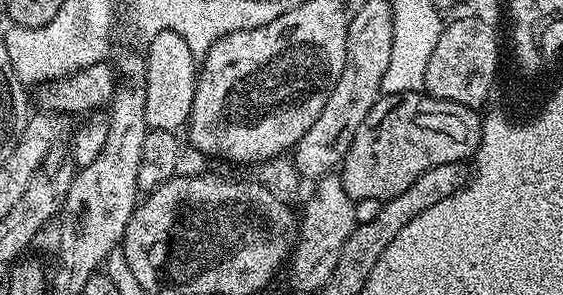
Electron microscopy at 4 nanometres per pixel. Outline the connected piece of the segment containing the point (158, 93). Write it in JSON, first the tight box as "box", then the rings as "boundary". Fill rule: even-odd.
{"box":[144,30,198,131],"boundary":[[[164,30],[162,33],[153,35],[149,39],[148,52],[144,54],[147,68],[146,86],[146,122],[149,130],[179,131],[187,125],[189,114],[193,108],[194,92],[198,81],[198,66],[196,56],[190,52],[189,45],[182,36],[178,36],[172,30]]]}

